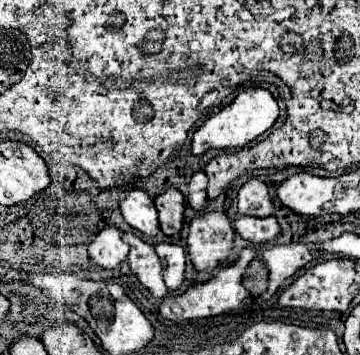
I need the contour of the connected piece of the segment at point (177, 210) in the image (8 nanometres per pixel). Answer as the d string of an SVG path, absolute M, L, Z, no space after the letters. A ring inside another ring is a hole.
M170 187L154 199L154 205L156 205L158 215L160 215L162 233L166 237L180 235L180 231L184 227L184 209L186 209L182 193L178 189Z

